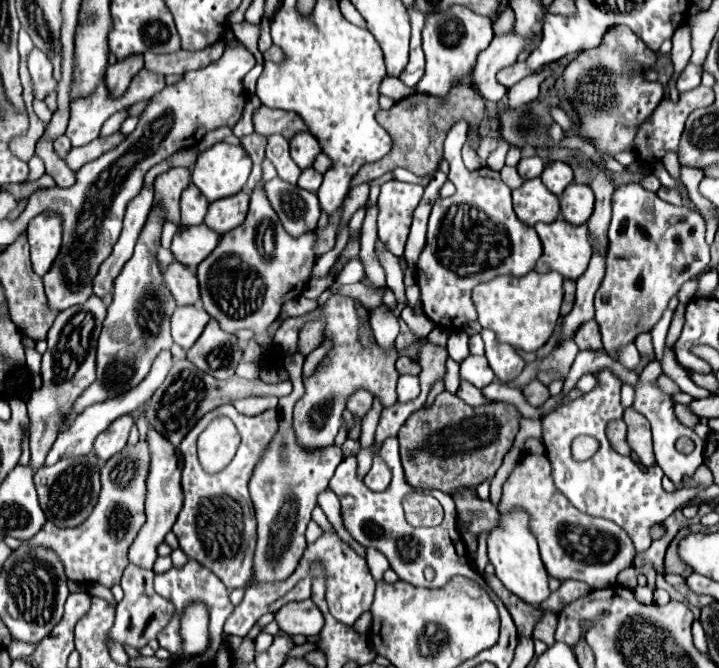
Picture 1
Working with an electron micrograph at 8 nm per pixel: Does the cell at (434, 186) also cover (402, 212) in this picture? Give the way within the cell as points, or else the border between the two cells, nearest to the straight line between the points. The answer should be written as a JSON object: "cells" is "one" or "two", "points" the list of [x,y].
{"cells":"two","points":[[402,257],[410,232],[410,227],[413,220],[413,213],[416,207],[418,207],[418,204],[422,199],[422,195],[425,189]]}

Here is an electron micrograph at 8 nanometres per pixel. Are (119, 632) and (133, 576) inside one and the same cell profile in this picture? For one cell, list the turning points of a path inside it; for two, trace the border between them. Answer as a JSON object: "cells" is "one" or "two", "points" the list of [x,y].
{"cells":"one","points":[[124,604]]}

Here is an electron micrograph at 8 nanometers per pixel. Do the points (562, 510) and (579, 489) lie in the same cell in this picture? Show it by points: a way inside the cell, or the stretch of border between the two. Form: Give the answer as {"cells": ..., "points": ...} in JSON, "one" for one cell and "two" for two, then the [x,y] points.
{"cells":"two","points":[[553,478],[557,490],[560,490],[561,494],[564,494],[565,498],[568,498],[568,501],[576,509],[586,512],[593,517]]}

